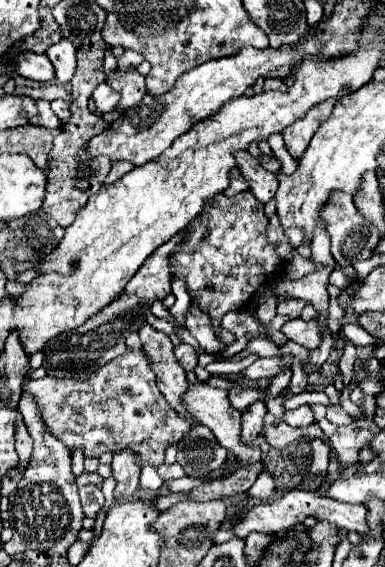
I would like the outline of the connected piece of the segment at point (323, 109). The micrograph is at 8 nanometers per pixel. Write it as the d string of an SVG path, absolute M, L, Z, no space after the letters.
M336 99L320 103L318 107L310 109L310 113L306 113L304 119L294 121L294 125L290 125L282 133L284 143L286 143L286 147L288 147L288 151L290 151L292 157L296 157L296 159L302 157L302 153L306 151L306 145L310 143L312 135L316 133L318 125L322 125L322 121L326 121L326 117L330 117L334 103L336 103Z

